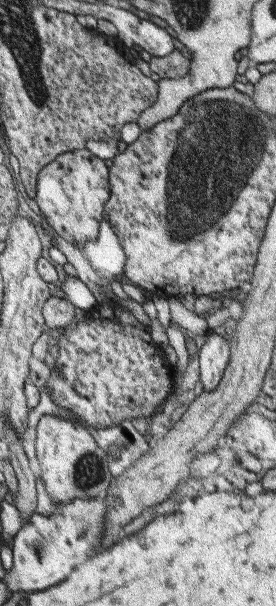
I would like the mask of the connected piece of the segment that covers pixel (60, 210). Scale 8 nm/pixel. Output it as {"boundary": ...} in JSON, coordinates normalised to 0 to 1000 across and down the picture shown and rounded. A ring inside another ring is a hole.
{"boundary":[[[315,244],[217,254],[138,287],[130,325],[188,384],[290,411],[366,384],[384,333],[399,330],[399,277]]]}

